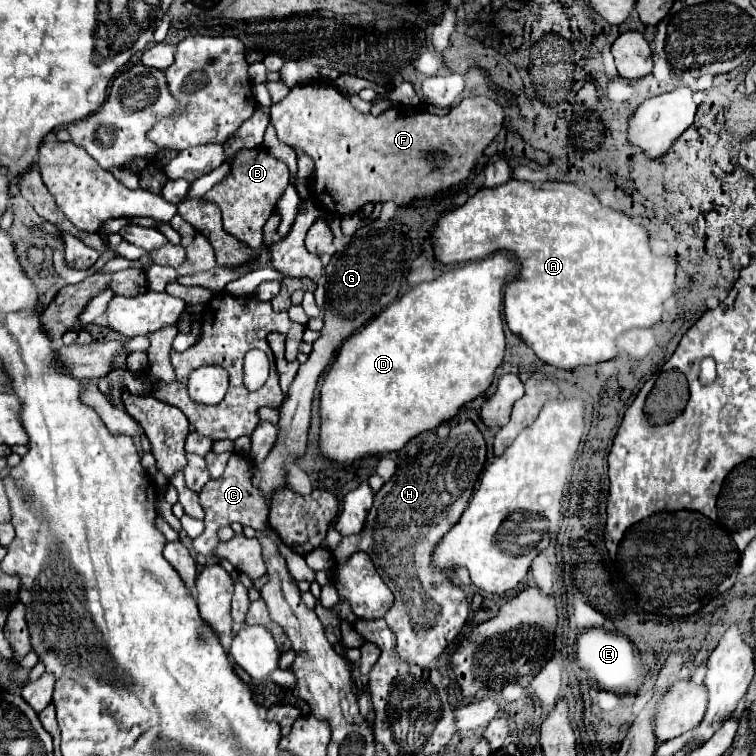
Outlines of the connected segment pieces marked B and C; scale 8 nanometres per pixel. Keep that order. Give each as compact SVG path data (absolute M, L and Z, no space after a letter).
M252 148L246 150L238 156L236 164L232 166L232 172L216 184L210 192L204 194L204 200L216 202L222 210L222 222L224 230L250 246L252 250L262 248L262 238L264 238L264 224L270 218L270 214L276 208L276 200L288 186L288 168L284 162L276 160L268 150L264 148Z
M232 454L228 460L228 466L224 474L216 480L208 480L206 486L200 492L200 506L204 508L204 532L192 542L194 554L200 554L204 558L214 556L214 550L220 544L218 530L222 526L230 526L232 522L240 522L242 526L250 526L258 532L266 532L268 528L268 500L262 496L262 492L252 484L254 476L254 462L248 456L242 454Z

